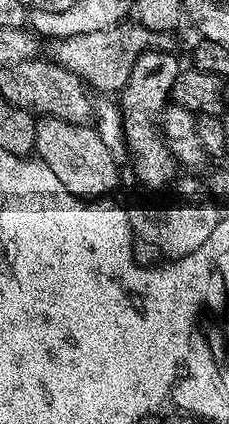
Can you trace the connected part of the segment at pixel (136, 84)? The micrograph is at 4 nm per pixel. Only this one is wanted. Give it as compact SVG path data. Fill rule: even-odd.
M163 49L145 51L132 65L126 86L120 92L122 127L126 130L129 150L134 151L134 171L146 187L166 187L174 179L176 160L166 146L166 140L156 124L171 102L170 90L176 81L180 64Z

